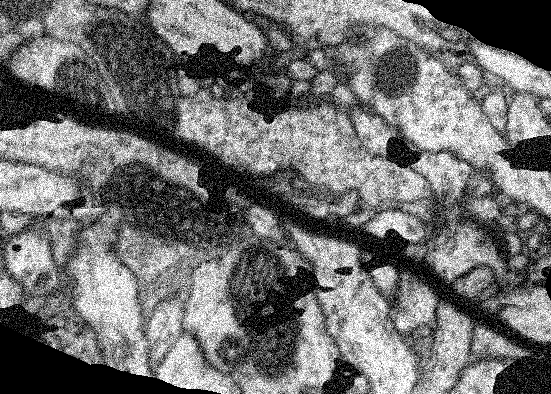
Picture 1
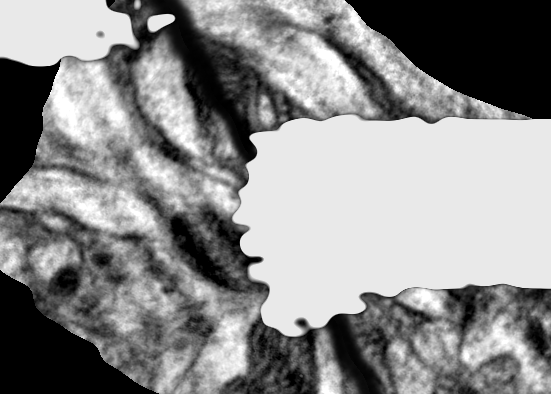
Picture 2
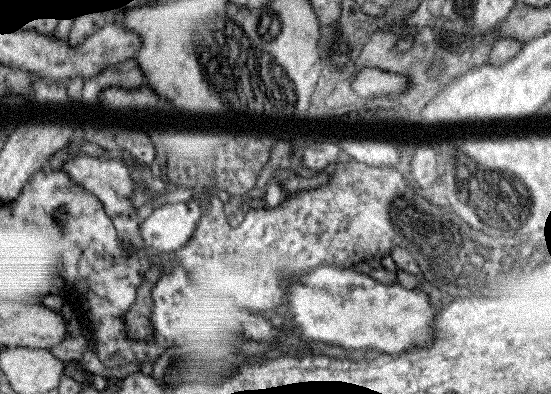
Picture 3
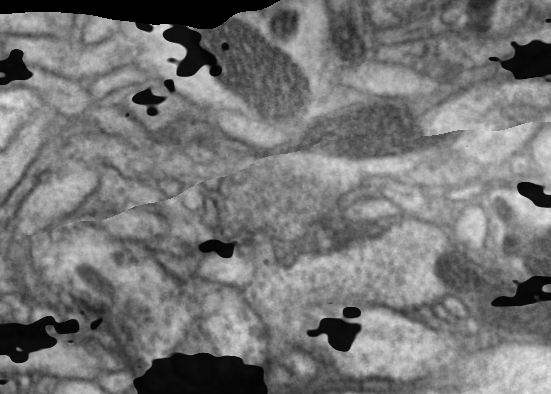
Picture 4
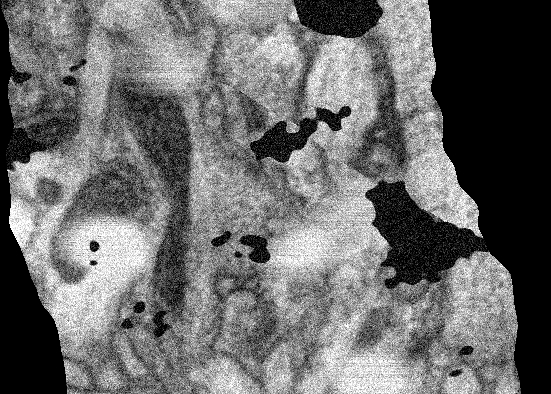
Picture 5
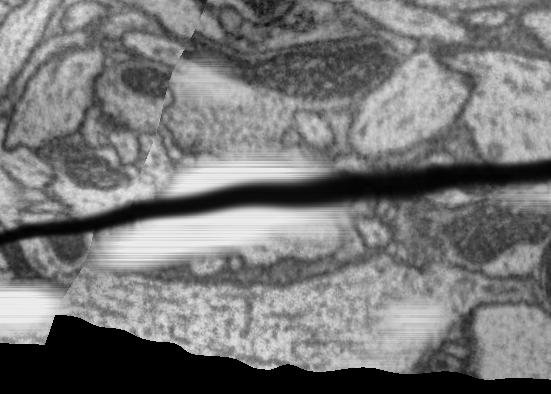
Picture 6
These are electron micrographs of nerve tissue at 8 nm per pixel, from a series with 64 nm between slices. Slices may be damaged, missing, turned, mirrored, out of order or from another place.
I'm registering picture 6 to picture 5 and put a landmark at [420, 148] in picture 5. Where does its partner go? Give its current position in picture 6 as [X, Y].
[210, 299]

